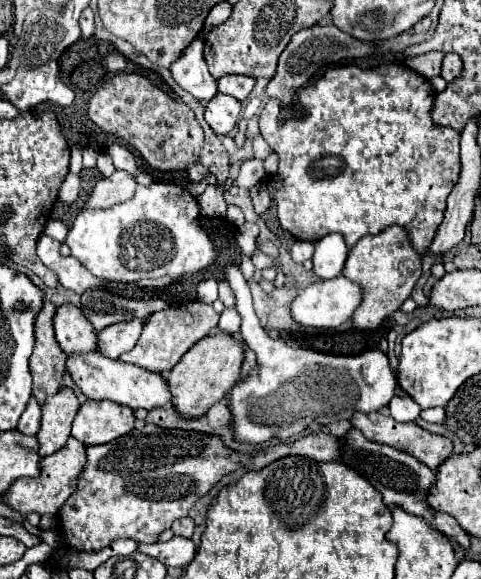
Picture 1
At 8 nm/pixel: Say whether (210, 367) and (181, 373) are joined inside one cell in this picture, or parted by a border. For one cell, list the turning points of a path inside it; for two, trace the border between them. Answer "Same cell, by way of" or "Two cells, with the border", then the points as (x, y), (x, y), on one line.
Same cell, by way of (195, 372)

